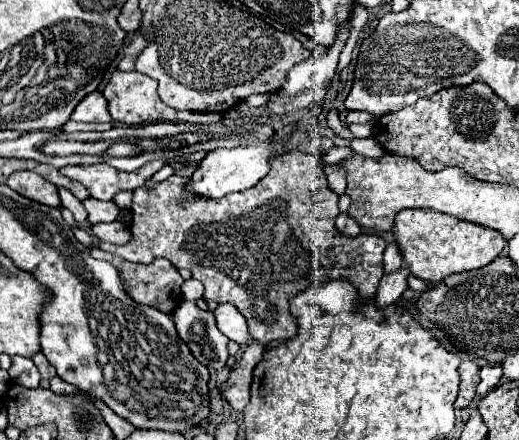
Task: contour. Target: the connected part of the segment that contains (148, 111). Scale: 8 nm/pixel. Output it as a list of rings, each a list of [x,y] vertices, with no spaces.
[[[116,70],[110,78],[110,82],[106,84],[104,88],[104,96],[108,100],[108,110],[112,114],[112,118],[116,122],[124,122],[128,126],[136,126],[136,124],[150,124],[150,122],[164,122],[164,120],[170,120],[172,122],[186,122],[195,123],[201,125],[208,125],[211,123],[217,123],[222,119],[222,115],[214,112],[190,112],[190,111],[177,111],[168,108],[158,92],[156,92],[156,80],[152,80],[150,76],[146,74],[140,74],[140,72],[120,72]]]

